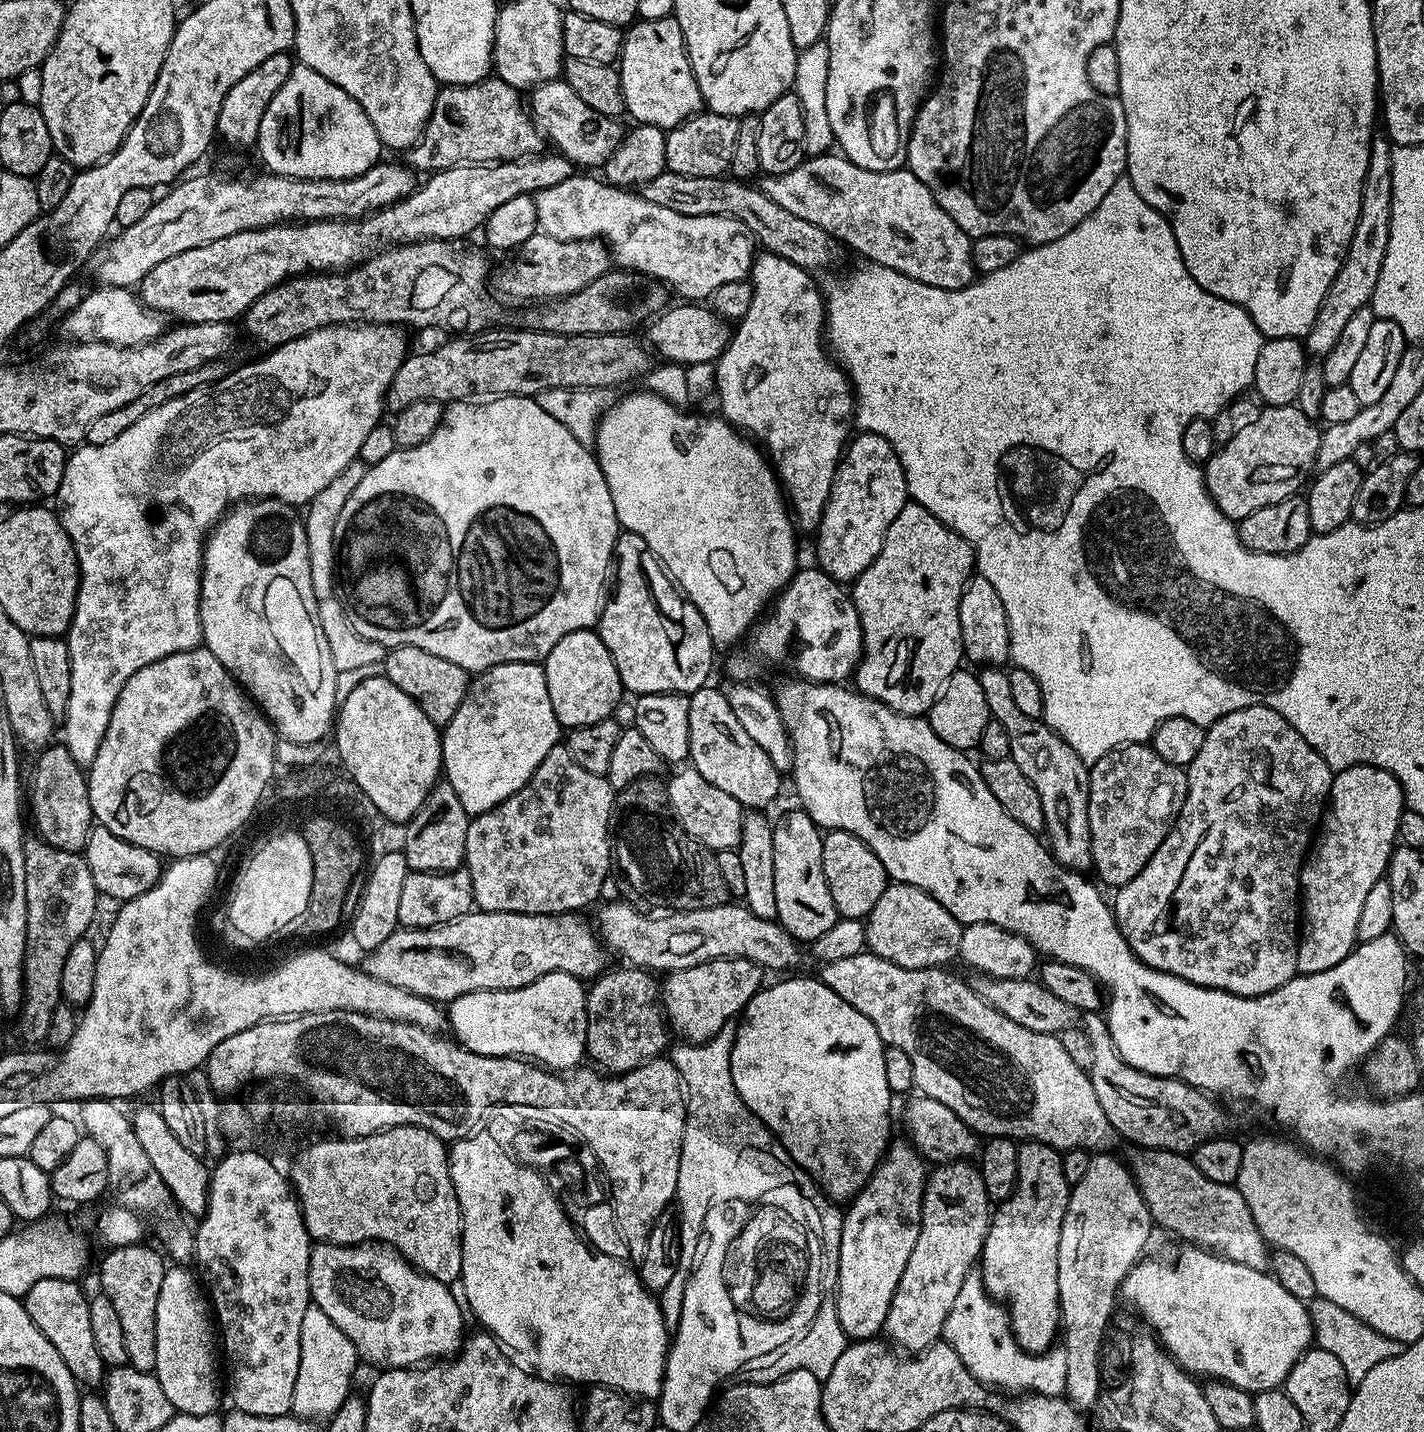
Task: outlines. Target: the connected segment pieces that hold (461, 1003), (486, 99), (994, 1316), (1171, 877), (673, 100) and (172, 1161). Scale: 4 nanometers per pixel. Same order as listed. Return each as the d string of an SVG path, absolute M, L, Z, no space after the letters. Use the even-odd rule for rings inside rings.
M551 972L526 986L505 992L462 994L447 1005L446 1020L450 1028L452 1024L451 1035L460 1047L474 1054L493 1055L501 1044L507 1055L541 1066L549 1063L548 1056L572 1056L568 1060L569 1068L564 1060L554 1064L555 1071L561 1074L581 1067L586 1056L586 988L578 977L565 972ZM487 1000L488 1020L484 1017L484 1003Z
M498 78L441 87L422 134L407 149L407 163L417 173L431 174L460 164L498 164L502 160L523 160L543 153L545 141L520 96L517 89Z
M979 1271L966 1274L953 1309L946 1318L942 1338L962 1358L963 1364L989 1387L1005 1390L1010 1394L1061 1396L1064 1393L1066 1350L1062 1346L1053 1346L1041 1353L1022 1351L1012 1332L1007 1309L988 1295Z
M1261 704L1234 710L1207 725L1202 750L1198 750L1197 757L1194 758L1194 762L1188 764L1186 771L1188 773L1186 802L1182 802L1182 810L1176 815L1176 820L1166 834L1162 846L1154 850L1150 862L1142 866L1137 876L1130 878L1126 886L1115 889L1116 924L1126 938L1130 950L1134 950L1136 957L1154 970L1162 970L1186 982L1194 982L1203 988L1222 990L1235 996L1270 994L1270 990L1278 990L1278 986L1290 982L1292 977L1297 975L1298 929L1302 924L1300 869L1304 867L1314 833L1321 823L1334 773L1330 766L1326 766L1324 759L1313 750L1310 742L1306 742L1306 738L1302 738L1302 734L1298 734L1298 730L1294 730L1294 726L1286 722L1286 718L1282 718L1282 714Z
M675 15L653 20L637 19L624 32L618 71L624 107L636 124L671 130L704 108L704 99L690 66L686 38L682 38L682 26L678 26Z
M159 1107L140 1108L136 1113L131 1113L130 1119L142 1150L146 1150L150 1162L154 1162L154 1170L158 1170L162 1182L166 1182L176 1207L189 1217L203 1216L208 1205L209 1165L204 1165L205 1161L201 1157L190 1154L190 1150L186 1150L186 1146L182 1146L182 1142L170 1134L170 1126L166 1126L166 1118L162 1118Z

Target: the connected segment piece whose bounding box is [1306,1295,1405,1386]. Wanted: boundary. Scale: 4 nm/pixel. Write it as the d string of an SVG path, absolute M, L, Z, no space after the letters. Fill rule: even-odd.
M1315 1296L1312 1300L1307 1301L1308 1317L1312 1323L1312 1338L1315 1347L1326 1350L1326 1354L1334 1354L1338 1358L1338 1363L1342 1365L1342 1370L1346 1370L1346 1378L1349 1384L1355 1386L1378 1366L1378 1362L1386 1362L1386 1358L1394 1358L1402 1354L1405 1345L1399 1344L1394 1338L1386 1338L1386 1334L1378 1334L1366 1322L1354 1318L1352 1314L1342 1310L1342 1306L1330 1302L1330 1298Z

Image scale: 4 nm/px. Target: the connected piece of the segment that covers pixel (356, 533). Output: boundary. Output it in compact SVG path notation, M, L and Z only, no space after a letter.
M494 396L481 399L479 402L457 400L445 407L444 417L442 422L438 424L438 430L434 430L434 434L426 442L422 442L422 446L397 448L396 452L389 454L383 462L371 465L365 471L362 482L358 482L354 494L350 494L350 499L347 500L342 514L338 514L338 526L336 527L338 592L343 599L344 608L348 612L354 630L358 630L358 634L362 634L362 638L374 638L374 642L382 642L385 649L391 650L403 644L418 646L418 650L430 650L430 654L438 654L438 658L446 658L446 662L454 662L454 666L462 666L470 674L479 674L488 668L510 662L522 662L523 664L543 662L550 654L550 650L554 650L554 646L558 646L558 642L562 642L562 638L566 638L566 634L578 630L592 630L599 625L600 615L604 613L606 603L604 583L607 580L609 583L610 580L610 569L614 564L616 550L616 537L620 535L621 531L618 518L614 514L614 498L610 498L610 486L606 486L606 478L602 474L600 463L597 462L593 449L589 445L578 442L578 438L574 438L574 434L570 434L570 430L566 430L566 426L562 426L562 422L558 422L558 418L554 418L550 414L546 414L546 410L542 410L542 406L537 400L531 396Z

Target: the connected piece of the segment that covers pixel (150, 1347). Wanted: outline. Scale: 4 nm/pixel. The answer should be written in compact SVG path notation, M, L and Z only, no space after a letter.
M144 1242L127 1244L125 1248L105 1251L104 1261L100 1264L99 1291L106 1298L110 1298L118 1319L122 1321L122 1334L128 1355L127 1367L155 1373L158 1362L158 1293L162 1290L166 1260L155 1247L147 1248L146 1245Z

